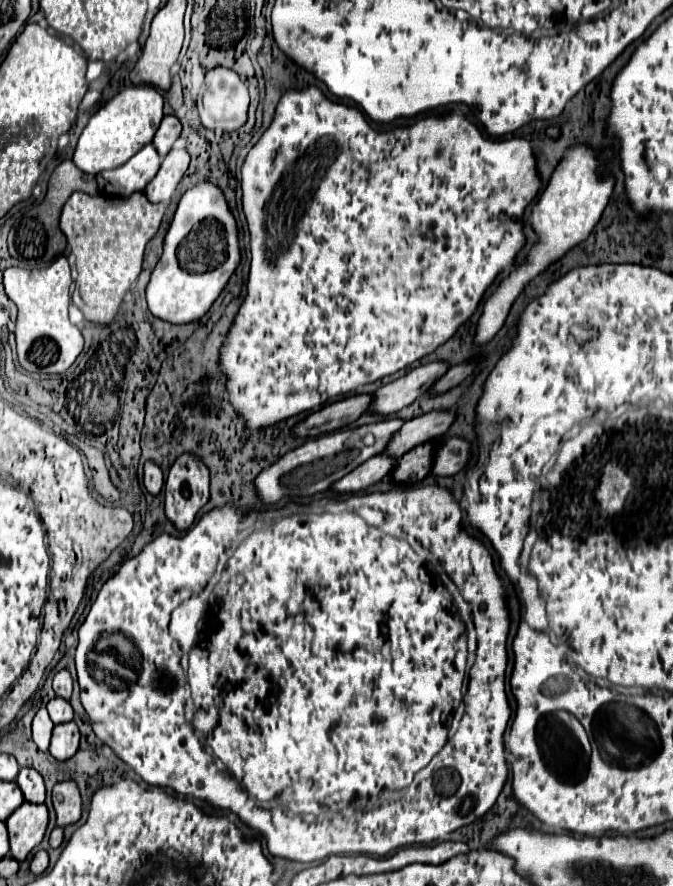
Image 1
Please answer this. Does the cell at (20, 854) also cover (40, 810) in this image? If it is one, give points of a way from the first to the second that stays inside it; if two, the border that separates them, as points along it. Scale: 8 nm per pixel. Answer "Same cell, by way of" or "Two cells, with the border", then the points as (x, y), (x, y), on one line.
Same cell, by way of (27, 830)

